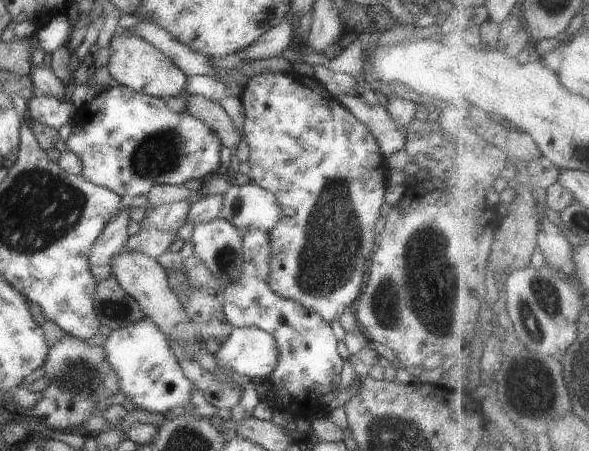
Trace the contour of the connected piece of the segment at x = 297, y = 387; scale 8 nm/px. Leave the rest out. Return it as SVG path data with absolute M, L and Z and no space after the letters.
M247 230L242 238L240 278L228 282L218 298L226 320L233 327L256 327L274 336L280 358L274 372L266 379L274 393L274 401L270 406L274 410L283 411L289 420L295 419L307 425L313 419L322 419L326 413L320 398L338 390L345 363L338 353L338 336L320 314L300 306L294 300L278 296L270 288L268 280L272 254L268 232Z

